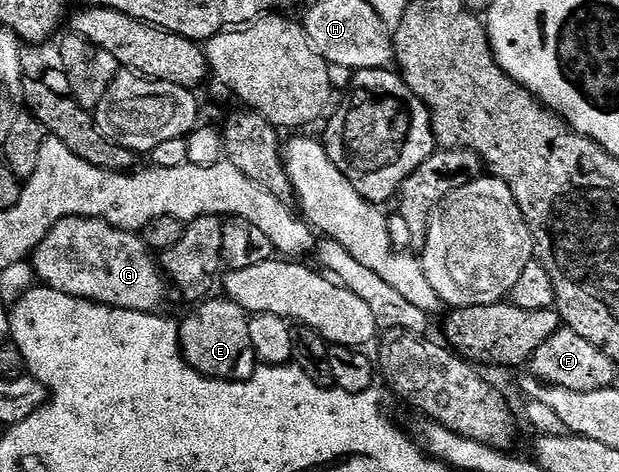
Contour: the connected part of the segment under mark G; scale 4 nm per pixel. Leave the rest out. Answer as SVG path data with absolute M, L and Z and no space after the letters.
M67 216L51 230L43 233L30 257L31 264L41 285L58 290L62 294L76 296L80 300L91 300L93 304L107 304L109 308L159 313L163 309L160 307L163 306L164 299L167 298L168 292L170 293L169 281L143 235L116 228L94 216Z

